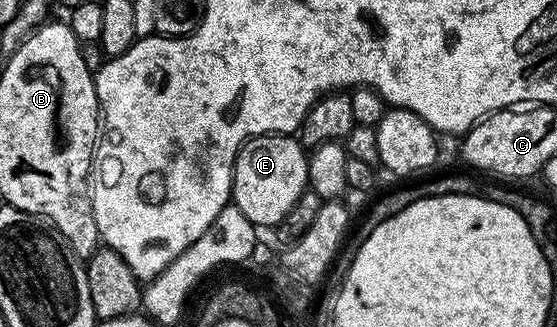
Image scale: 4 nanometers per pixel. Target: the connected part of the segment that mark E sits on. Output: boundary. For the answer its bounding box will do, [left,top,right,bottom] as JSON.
[230,134,308,230]

